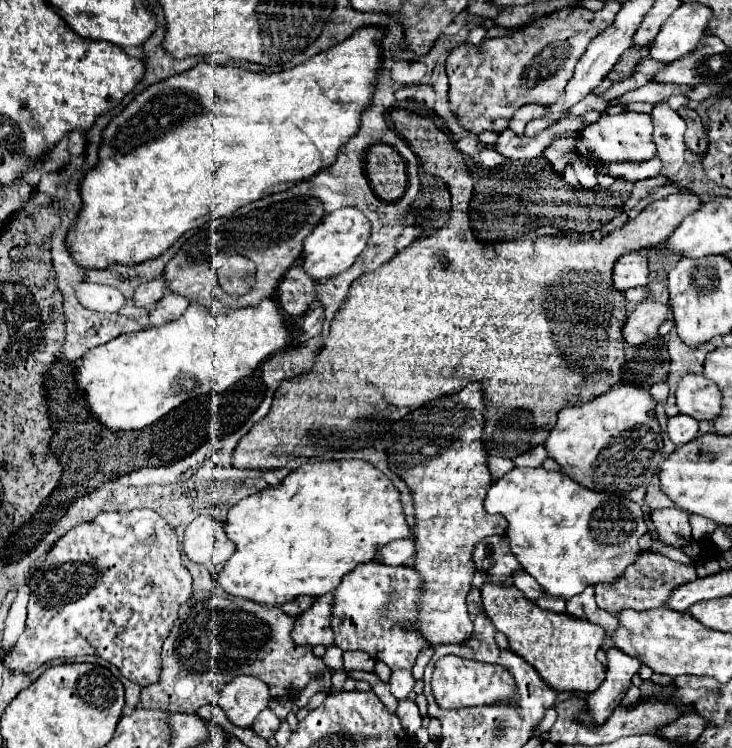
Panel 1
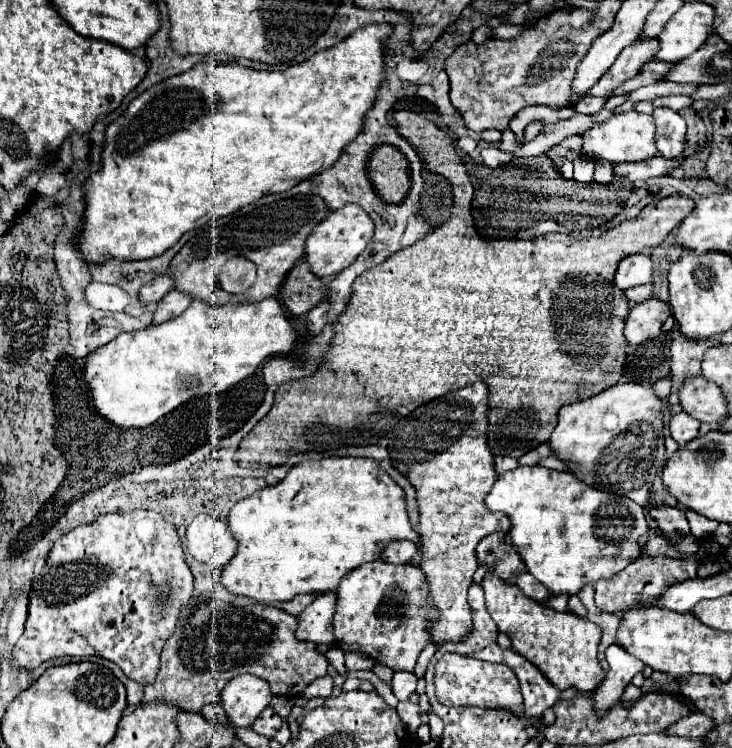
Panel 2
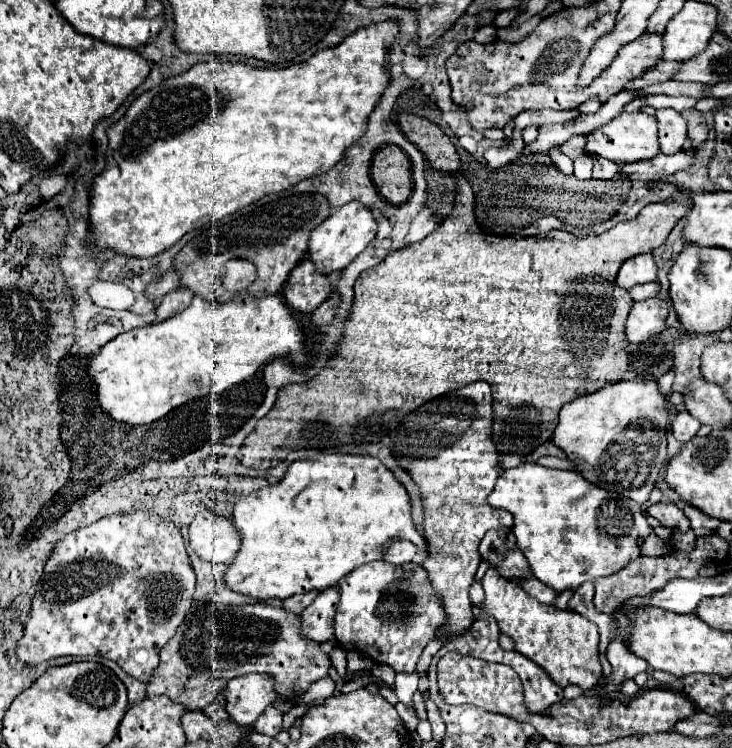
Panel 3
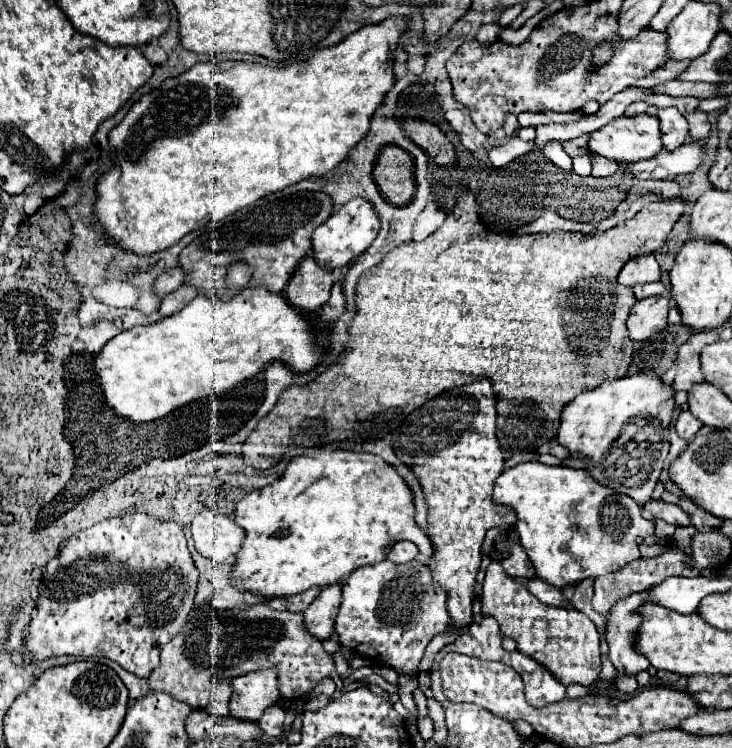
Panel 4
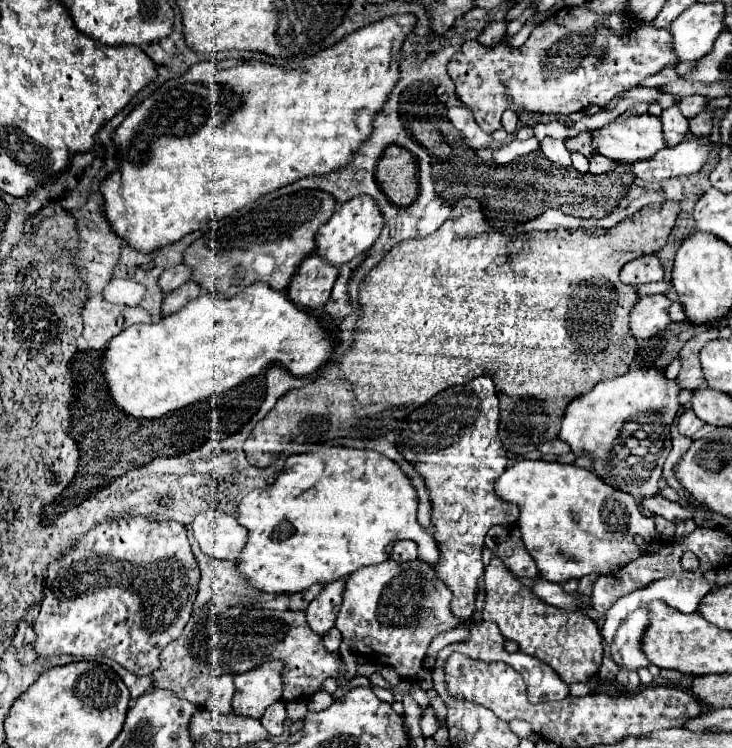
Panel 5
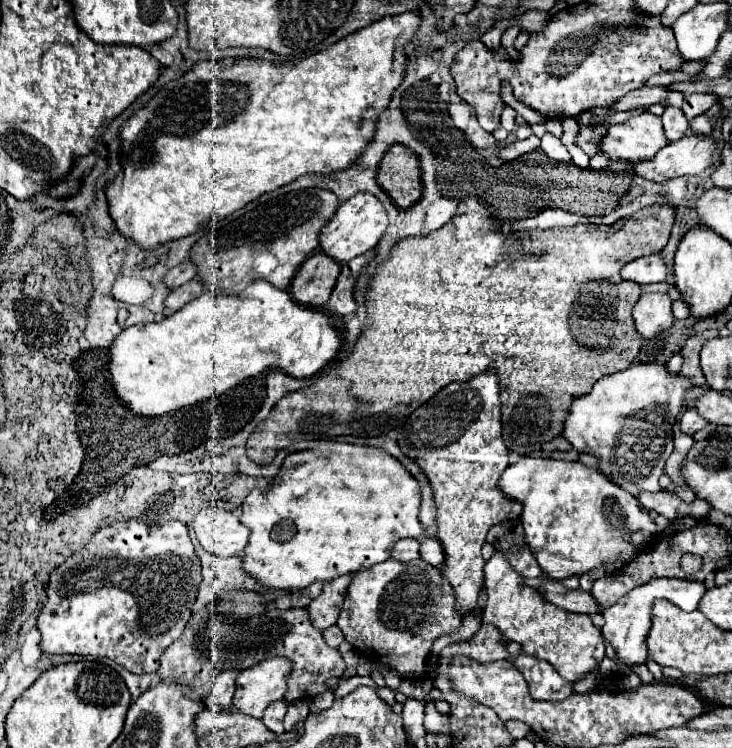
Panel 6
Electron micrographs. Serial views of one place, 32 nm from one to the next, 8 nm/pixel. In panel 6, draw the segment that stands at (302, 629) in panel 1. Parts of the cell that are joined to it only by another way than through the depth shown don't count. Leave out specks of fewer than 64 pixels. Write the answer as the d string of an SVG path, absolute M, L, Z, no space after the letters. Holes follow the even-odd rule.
M346 574L346 578L334 578L334 582L326 582L322 594L318 598L314 598L314 602L310 602L308 614L310 614L310 622L316 630L324 632L326 628L336 624L350 578L352 576Z

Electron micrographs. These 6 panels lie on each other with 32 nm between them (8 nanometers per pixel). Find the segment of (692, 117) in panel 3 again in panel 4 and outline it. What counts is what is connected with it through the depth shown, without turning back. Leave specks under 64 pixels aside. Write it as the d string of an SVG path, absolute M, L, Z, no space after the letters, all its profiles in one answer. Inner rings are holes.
M696 110L692 114L686 114L686 120L690 124L690 138L692 140L700 142L700 140L704 140L710 134L710 124L708 124L708 118L706 118L704 112Z

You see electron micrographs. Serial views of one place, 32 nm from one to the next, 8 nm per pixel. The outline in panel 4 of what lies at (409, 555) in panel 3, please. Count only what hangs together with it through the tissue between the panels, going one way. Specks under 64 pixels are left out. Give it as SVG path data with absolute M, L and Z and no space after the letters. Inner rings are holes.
M404 540L404 542L396 542L396 544L390 548L390 552L386 554L386 560L404 564L404 562L414 560L416 552L418 552L418 550L416 550L416 546L414 546L412 542L408 542L408 540Z

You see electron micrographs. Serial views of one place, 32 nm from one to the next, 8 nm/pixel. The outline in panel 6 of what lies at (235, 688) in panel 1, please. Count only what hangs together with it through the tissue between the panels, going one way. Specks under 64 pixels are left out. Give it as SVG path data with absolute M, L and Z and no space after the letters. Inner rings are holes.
M268 658L258 666L240 672L232 700L234 708L242 714L262 718L262 712L270 702L284 698L288 674L290 662L286 662L286 658Z

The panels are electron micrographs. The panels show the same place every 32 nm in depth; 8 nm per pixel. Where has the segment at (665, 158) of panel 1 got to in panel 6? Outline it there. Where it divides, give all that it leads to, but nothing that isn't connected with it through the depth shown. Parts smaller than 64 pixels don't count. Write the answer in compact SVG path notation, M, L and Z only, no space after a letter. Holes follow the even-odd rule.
M668 106L664 110L662 122L664 122L664 134L666 134L668 142L676 142L682 136L686 136L686 132L688 132L688 120L686 120L684 112L676 106Z

